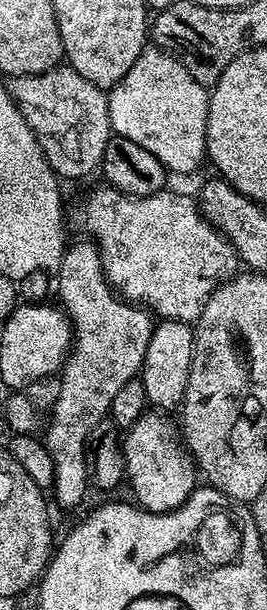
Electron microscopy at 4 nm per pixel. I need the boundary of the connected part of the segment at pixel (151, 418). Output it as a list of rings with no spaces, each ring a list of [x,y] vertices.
[[[145,413],[133,426],[126,428],[123,435],[123,452],[125,453],[125,465],[127,473],[126,482],[131,482],[131,491],[134,502],[145,511],[175,511],[189,498],[196,489],[197,468],[190,451],[187,450],[178,426],[175,427],[163,413]]]

